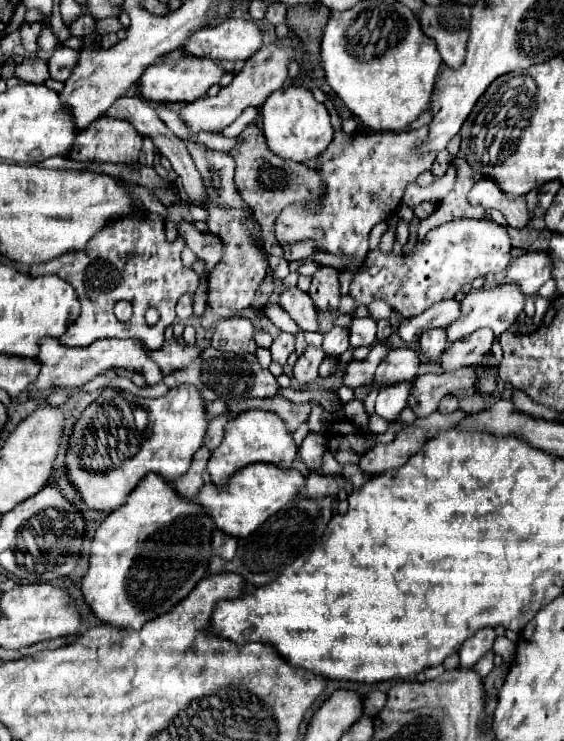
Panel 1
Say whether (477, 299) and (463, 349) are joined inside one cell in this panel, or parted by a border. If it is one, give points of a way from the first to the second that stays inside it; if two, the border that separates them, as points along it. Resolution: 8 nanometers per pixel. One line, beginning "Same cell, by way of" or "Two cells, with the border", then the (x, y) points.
Two cells, with the border (449, 343), (457, 342), (469, 336), (472, 332), (485, 327), (493, 332), (495, 339)

